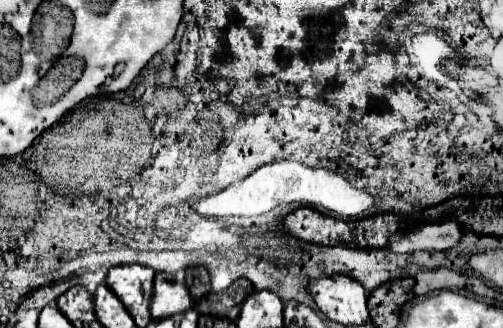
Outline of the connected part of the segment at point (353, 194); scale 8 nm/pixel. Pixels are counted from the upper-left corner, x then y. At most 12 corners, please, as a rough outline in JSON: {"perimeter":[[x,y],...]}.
{"perimeter":[[269,163],[193,205],[203,217],[277,205],[361,215],[375,197],[339,173]]}

